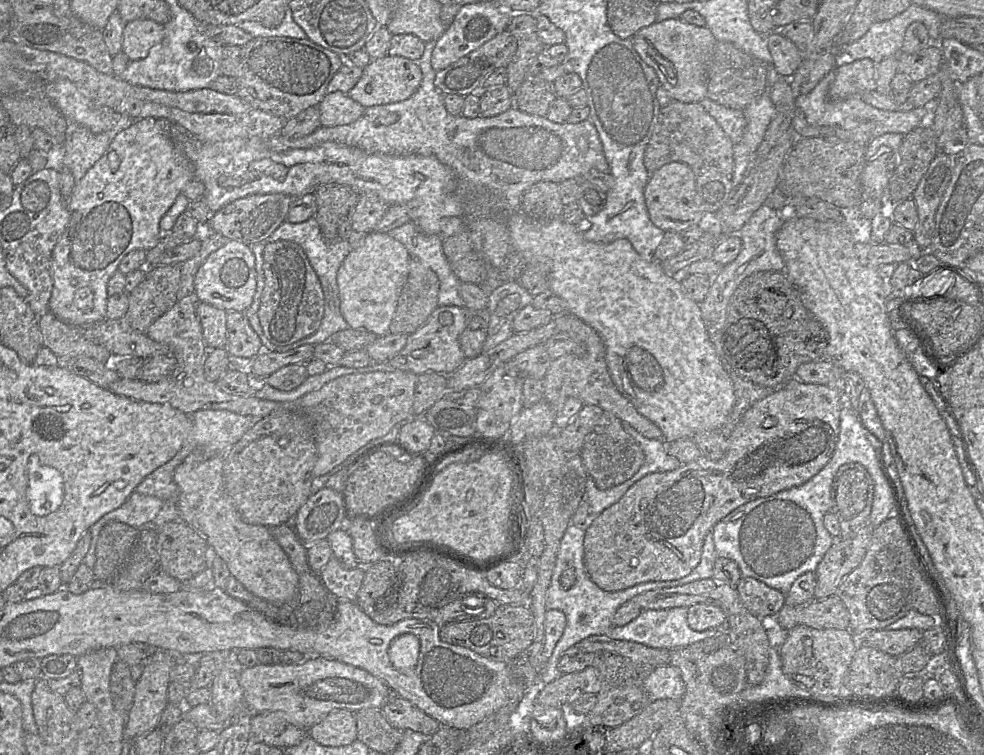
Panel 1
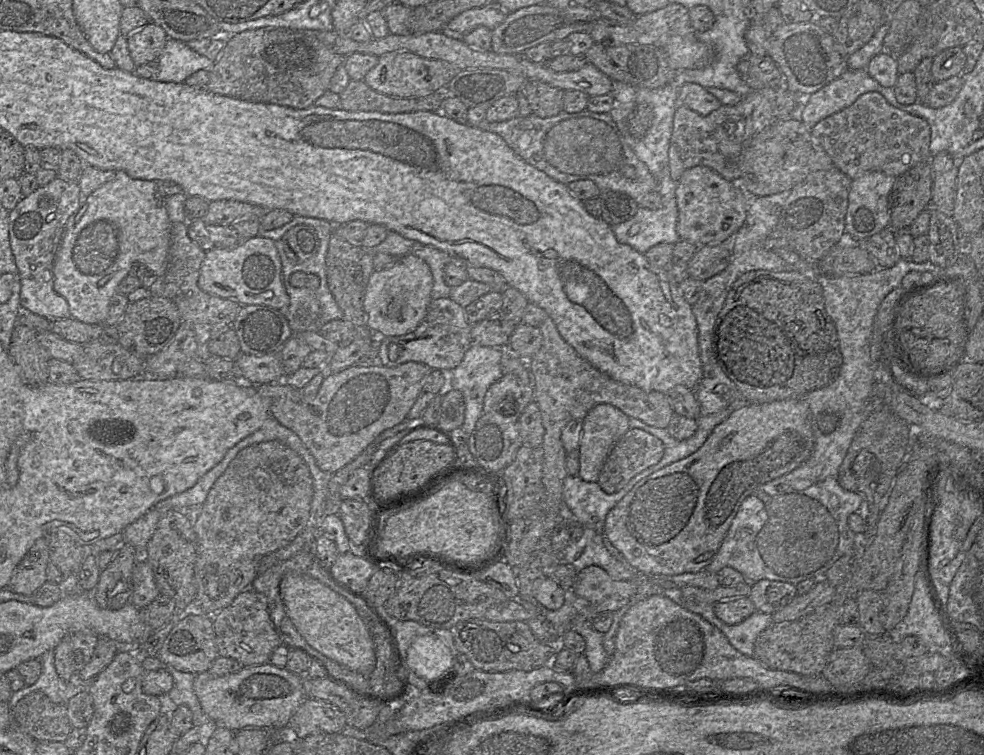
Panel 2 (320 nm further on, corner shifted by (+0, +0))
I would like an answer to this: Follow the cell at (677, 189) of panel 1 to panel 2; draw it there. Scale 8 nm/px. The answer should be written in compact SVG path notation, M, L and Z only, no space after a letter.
M706 166L685 170L675 191L678 219L676 230L680 240L698 246L718 245L735 234L745 221L751 197L737 183L724 179Z

